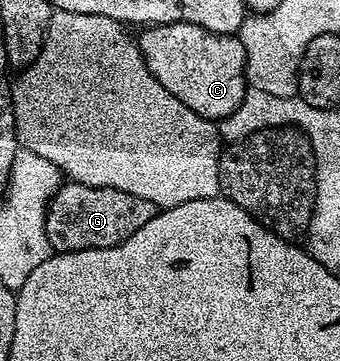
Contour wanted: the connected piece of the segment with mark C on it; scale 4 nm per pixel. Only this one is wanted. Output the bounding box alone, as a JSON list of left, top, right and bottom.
[136,23,248,123]

